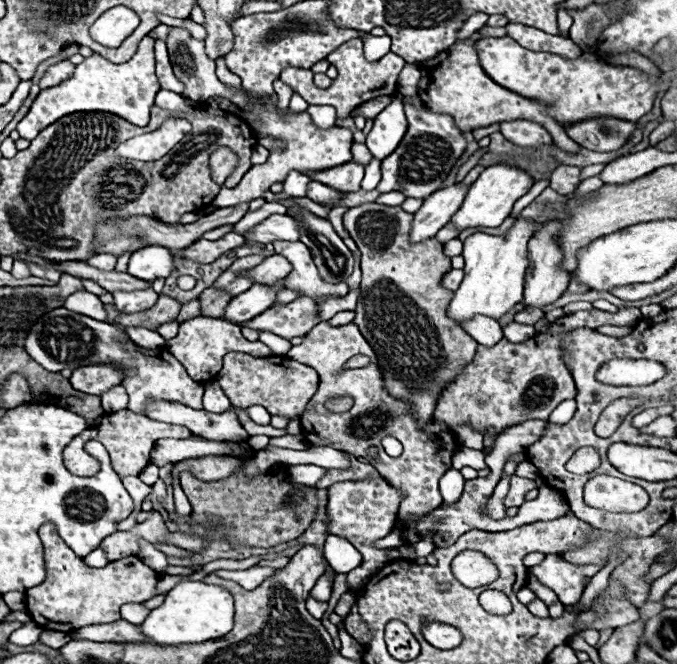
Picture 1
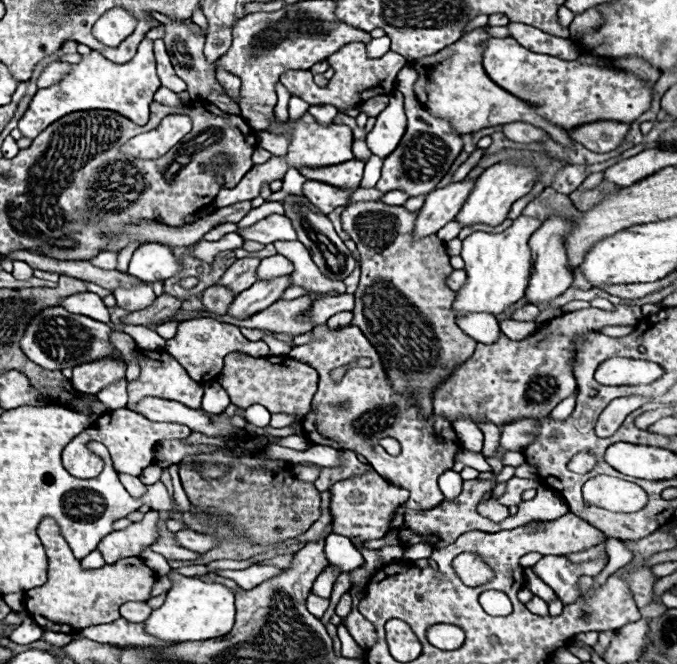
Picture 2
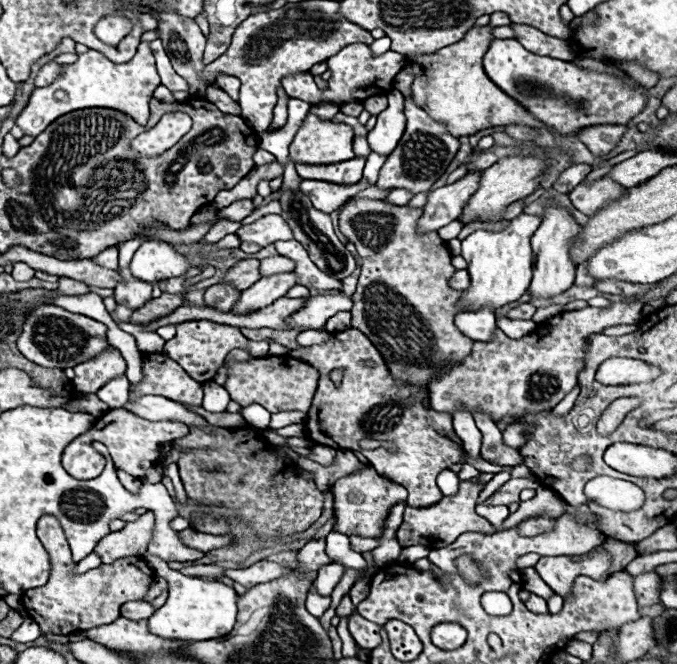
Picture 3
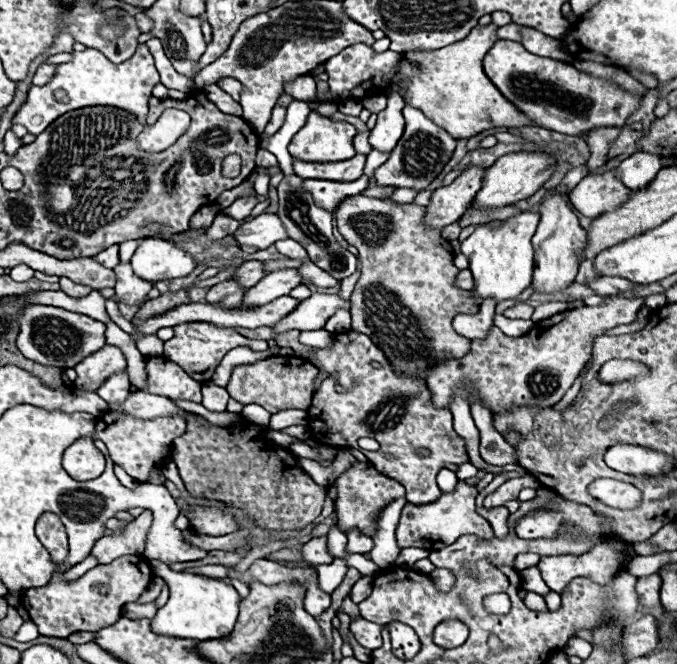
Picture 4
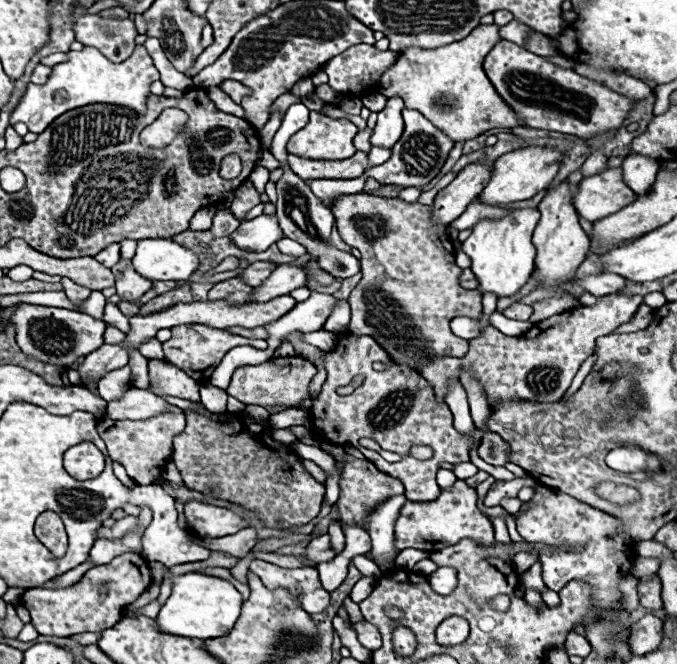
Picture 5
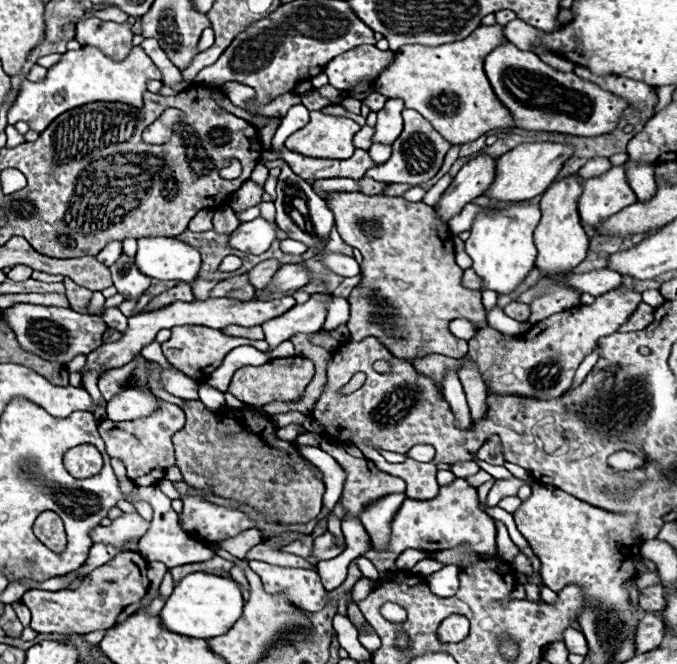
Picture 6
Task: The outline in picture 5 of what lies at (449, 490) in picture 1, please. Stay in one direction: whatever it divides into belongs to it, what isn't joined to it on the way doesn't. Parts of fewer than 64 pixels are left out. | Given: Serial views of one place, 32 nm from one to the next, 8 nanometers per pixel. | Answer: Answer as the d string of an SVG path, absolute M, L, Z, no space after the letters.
M444 468L438 470L438 486L440 486L442 490L448 490L448 486L452 486L456 480L458 480L458 478L454 476L452 470L444 470Z

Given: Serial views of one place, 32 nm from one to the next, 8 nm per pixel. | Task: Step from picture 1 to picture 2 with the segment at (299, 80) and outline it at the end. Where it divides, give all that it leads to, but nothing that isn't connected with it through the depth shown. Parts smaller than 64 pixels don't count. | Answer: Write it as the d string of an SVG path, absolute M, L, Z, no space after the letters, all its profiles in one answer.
M350 42L348 46L344 46L336 54L332 54L328 58L328 64L336 70L328 88L318 88L312 80L312 72L306 72L306 70L286 72L284 78L280 78L280 82L290 90L292 96L300 96L308 104L332 104L338 108L340 114L346 114L346 110L350 106L358 106L368 98L374 98L380 94L392 94L396 74L406 66L406 60L396 52L388 52L382 58L370 60L366 56L366 46L362 42Z

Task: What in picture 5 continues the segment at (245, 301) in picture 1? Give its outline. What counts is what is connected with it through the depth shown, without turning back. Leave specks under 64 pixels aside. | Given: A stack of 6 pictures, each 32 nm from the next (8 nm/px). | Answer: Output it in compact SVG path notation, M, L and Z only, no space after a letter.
M278 266L264 282L262 286L256 286L250 292L250 302L268 302L272 298L290 294L294 288L306 286L306 274L298 266Z

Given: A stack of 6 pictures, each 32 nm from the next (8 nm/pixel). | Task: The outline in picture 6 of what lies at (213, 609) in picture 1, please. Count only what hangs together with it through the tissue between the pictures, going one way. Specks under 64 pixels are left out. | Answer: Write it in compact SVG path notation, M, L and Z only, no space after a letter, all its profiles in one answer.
M192 572L174 586L172 596L166 600L160 612L160 624L168 632L208 640L216 638L218 634L226 634L234 626L242 614L242 604L244 598L234 580L206 572Z

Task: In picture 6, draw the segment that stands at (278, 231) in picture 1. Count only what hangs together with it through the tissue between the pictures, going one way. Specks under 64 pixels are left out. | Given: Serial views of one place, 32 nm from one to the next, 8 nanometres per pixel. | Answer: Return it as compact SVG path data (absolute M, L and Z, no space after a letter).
M254 218L250 222L242 222L228 240L228 246L242 250L246 254L262 254L270 248L274 240L278 240L276 222L268 222L266 218Z

